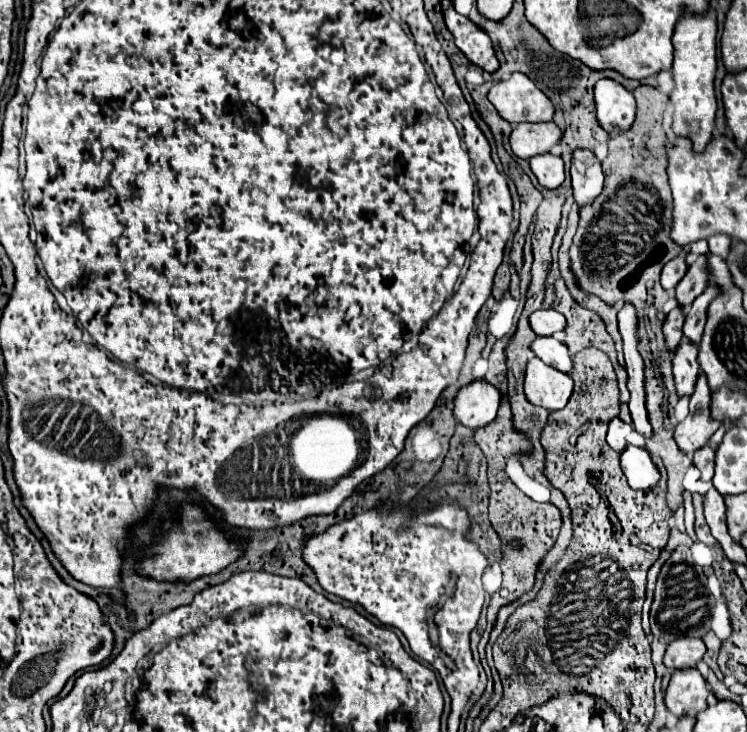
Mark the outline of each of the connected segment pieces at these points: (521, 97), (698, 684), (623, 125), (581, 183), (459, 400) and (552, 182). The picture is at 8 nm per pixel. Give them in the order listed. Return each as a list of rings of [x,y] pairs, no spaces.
[[[520,72],[494,84],[488,92],[488,100],[494,104],[500,118],[510,124],[550,122],[554,116],[554,106],[548,96]]]
[[[686,668],[686,670],[674,670],[672,680],[666,690],[666,708],[674,716],[684,716],[684,714],[698,714],[704,710],[708,698],[708,688],[706,680],[696,668]]]
[[[602,78],[594,86],[594,102],[596,102],[596,120],[606,132],[630,130],[636,112],[632,92],[628,92],[614,80]]]
[[[576,148],[572,152],[570,176],[572,176],[572,188],[574,188],[574,198],[578,206],[592,204],[594,198],[602,192],[604,174],[592,150]]]
[[[484,380],[472,382],[454,398],[454,418],[458,424],[478,430],[488,426],[496,418],[496,410],[500,404],[500,392],[486,384]]]
[[[538,154],[538,156],[532,156],[528,164],[542,188],[554,190],[564,182],[564,162],[560,156]]]

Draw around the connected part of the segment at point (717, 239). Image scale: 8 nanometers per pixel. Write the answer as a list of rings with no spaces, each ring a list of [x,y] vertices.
[[[714,234],[712,238],[708,238],[708,246],[710,246],[712,254],[716,254],[720,258],[726,258],[728,250],[730,250],[730,238],[724,236],[724,234]]]

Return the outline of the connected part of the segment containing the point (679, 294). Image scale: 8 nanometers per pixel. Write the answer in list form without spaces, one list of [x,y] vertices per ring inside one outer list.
[[[698,258],[682,278],[682,282],[676,286],[676,300],[678,306],[690,306],[694,298],[700,298],[700,306],[708,306],[708,302],[716,296],[716,288],[706,288],[708,286],[708,268],[706,268],[706,258]]]

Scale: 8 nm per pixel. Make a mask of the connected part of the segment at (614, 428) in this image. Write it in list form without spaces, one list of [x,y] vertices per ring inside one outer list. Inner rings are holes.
[[[612,418],[610,424],[608,424],[608,436],[606,436],[610,448],[616,450],[616,452],[622,452],[626,448],[626,436],[630,432],[632,432],[630,424],[622,422],[620,418]]]

